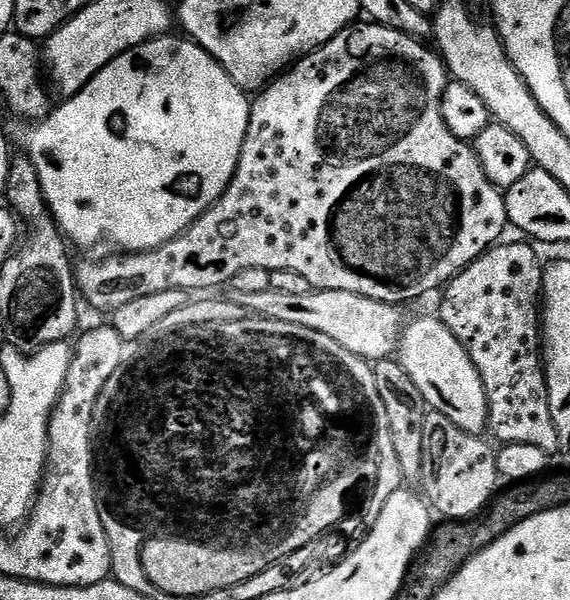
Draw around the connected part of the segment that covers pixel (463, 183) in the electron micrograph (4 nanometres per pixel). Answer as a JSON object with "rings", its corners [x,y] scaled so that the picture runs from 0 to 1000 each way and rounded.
{"rings":[[[647,33],[630,35],[626,40],[607,45],[598,50],[582,67],[575,67],[575,73],[560,77],[556,83],[537,92],[535,97],[525,97],[507,117],[488,125],[472,143],[465,145],[439,172],[439,198],[435,200],[435,220],[428,227],[428,247],[421,253],[421,267],[414,287],[407,293],[407,300],[400,307],[396,318],[382,328],[382,335],[370,343],[335,373],[330,382],[316,393],[304,397],[295,407],[277,412],[274,417],[237,417],[233,420],[214,420],[200,423],[195,430],[165,430],[160,437],[135,438],[130,443],[130,467],[137,478],[137,488],[142,502],[151,503],[165,517],[188,517],[198,520],[226,507],[232,500],[251,498],[253,493],[267,493],[268,488],[295,487],[296,483],[323,483],[340,487],[340,483],[354,483],[347,487],[375,487],[381,477],[395,478],[407,467],[407,460],[416,460],[419,453],[428,453],[435,447],[463,447],[465,450],[484,453],[519,453],[519,460],[533,460],[533,467],[540,467],[540,473],[553,483],[588,483],[589,487],[625,487],[632,493],[646,493],[653,500],[667,500],[668,503],[689,503],[693,507],[707,507],[705,503],[719,503],[725,497],[740,497],[746,490],[754,490],[761,482],[781,478],[791,463],[807,455],[816,443],[828,440],[844,423],[851,423],[861,410],[868,408],[882,395],[879,393],[886,383],[891,383],[888,367],[888,333],[882,318],[875,312],[867,310],[856,300],[856,293],[849,287],[849,280],[842,273],[842,267],[832,257],[832,245],[825,237],[811,237],[800,227],[793,227],[793,220],[786,220],[786,213],[779,207],[779,193],[775,192],[775,162],[786,135],[786,118],[781,107],[775,105],[774,95],[753,75],[747,78],[746,68],[726,63],[719,57],[711,57],[707,50],[689,50],[679,43],[667,43],[660,37]]]}

